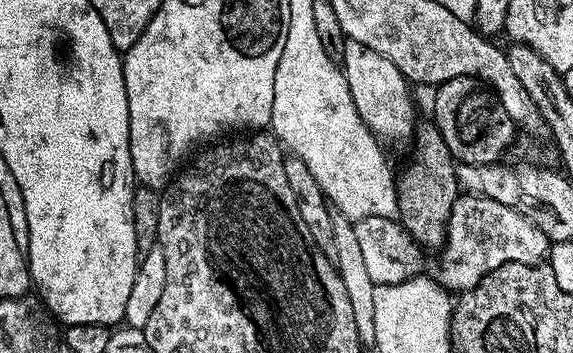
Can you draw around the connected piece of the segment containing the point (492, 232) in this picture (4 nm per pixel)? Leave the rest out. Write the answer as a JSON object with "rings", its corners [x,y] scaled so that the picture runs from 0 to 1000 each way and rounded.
{"rings":[[[806,547],[799,552],[794,584],[787,584],[787,618],[777,646],[777,697],[768,705],[770,725],[770,782],[766,793],[785,830],[803,833],[820,827],[848,776],[857,765],[869,762],[874,751],[892,742],[908,748],[939,748],[955,722],[962,700],[962,680],[953,663],[927,626],[920,623],[911,598],[888,584],[880,584],[874,572],[832,555],[825,547]]]}

